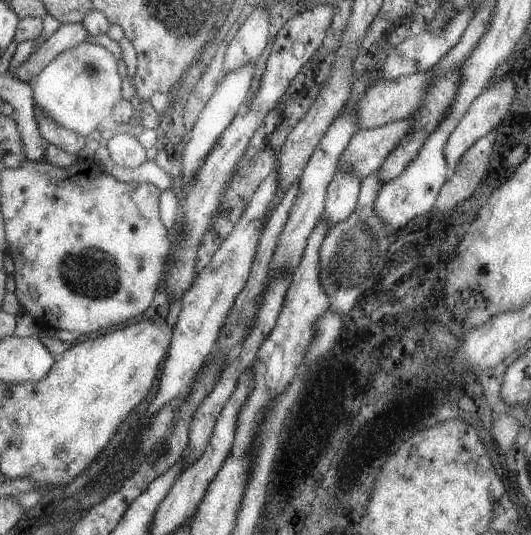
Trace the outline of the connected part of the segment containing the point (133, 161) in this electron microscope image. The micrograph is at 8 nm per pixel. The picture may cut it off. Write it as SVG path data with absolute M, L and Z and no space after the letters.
M129 133L114 135L103 144L108 148L115 164L122 169L136 168L146 161L147 149L144 148L136 136Z

